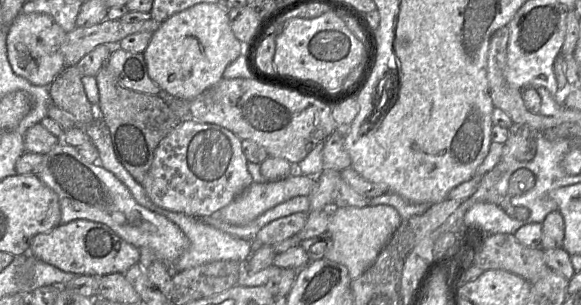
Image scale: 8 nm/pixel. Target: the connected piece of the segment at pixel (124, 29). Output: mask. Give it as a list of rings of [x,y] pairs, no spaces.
[[[150,18],[136,23],[122,23],[120,20],[105,19],[90,27],[75,27],[68,32],[61,45],[66,66],[75,66],[86,54],[98,45],[117,46],[130,34],[140,32],[154,33],[160,22]]]

